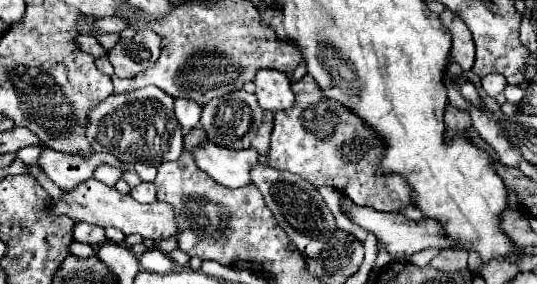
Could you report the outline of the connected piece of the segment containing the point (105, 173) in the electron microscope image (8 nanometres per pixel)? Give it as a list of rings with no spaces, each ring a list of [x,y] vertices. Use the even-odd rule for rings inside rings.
[[[97,167],[97,171],[93,173],[93,177],[109,187],[113,187],[119,179],[121,179],[121,171],[117,171],[115,167]]]

